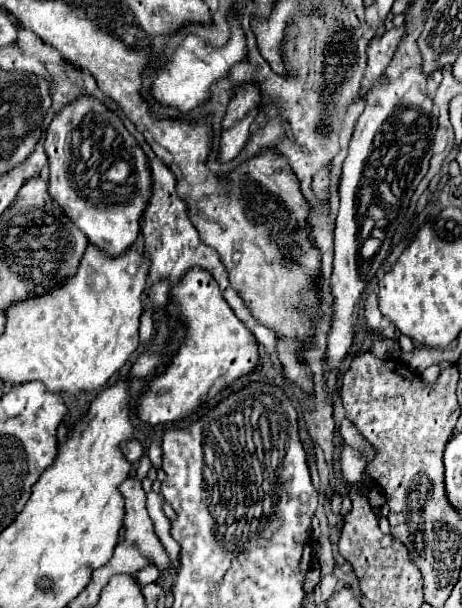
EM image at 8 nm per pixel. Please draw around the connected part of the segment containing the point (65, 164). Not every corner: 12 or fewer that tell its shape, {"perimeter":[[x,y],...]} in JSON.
{"perimeter":[[99,99],[45,135],[49,193],[123,253],[151,195],[143,149]]}

